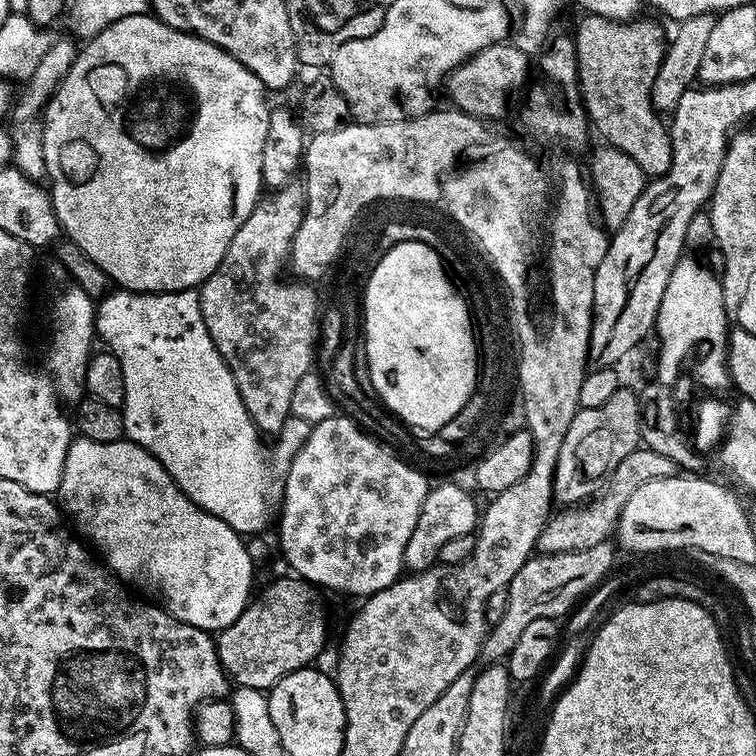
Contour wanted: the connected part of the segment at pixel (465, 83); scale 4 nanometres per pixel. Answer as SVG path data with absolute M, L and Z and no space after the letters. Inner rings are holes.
M515 42L491 44L454 69L446 81L446 92L448 88L451 103L466 114L481 118L500 116L508 108L508 99L529 83L528 64L530 57L518 50Z

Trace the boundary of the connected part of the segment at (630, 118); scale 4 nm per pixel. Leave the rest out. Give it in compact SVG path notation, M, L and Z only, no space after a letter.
M600 15L582 16L572 37L575 42L576 65L579 68L577 85L584 107L588 111L593 129L606 138L605 143L620 149L634 158L647 177L655 178L664 174L673 164L673 144L667 125L664 124L656 108L652 106L654 80L667 52L668 36L663 28L652 20L637 18L619 21L602 18Z

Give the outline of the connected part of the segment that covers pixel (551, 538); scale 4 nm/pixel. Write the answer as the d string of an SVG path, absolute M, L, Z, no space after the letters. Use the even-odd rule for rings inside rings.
M647 446L636 447L630 454L626 454L626 458L622 458L622 462L618 462L612 475L607 477L606 483L603 485L604 493L602 493L602 488L595 498L589 499L579 506L565 507L560 510L564 512L557 511L549 516L540 535L539 551L544 554L577 552L578 550L590 550L590 546L605 543L615 533L622 510L626 510L626 502L630 502L630 498L637 490L641 489L646 482L654 482L656 478L670 478L677 475L677 472L678 465L670 458L666 458L666 454L658 454Z

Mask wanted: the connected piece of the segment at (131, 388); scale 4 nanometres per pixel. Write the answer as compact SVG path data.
M184 288L180 292L129 292L127 290L112 290L96 304L96 336L104 339L107 351L113 352L122 362L122 374L126 378L126 398L124 399L124 434L129 440L133 440L138 446L142 446L162 465L170 474L170 478L199 506L203 512L214 514L222 518L235 532L249 534L248 532L260 532L268 523L273 523L278 512L278 505L284 499L284 479L288 476L288 465L298 454L298 450L306 442L310 431L310 425L302 422L302 418L292 416L284 424L284 429L275 437L276 445L269 450L263 444L262 434L257 430L256 424L250 418L246 406L242 402L242 394L238 394L238 386L234 382L234 374L226 366L222 354L214 346L210 338L210 330L206 330L206 322L202 322L202 306L200 305L199 291Z

